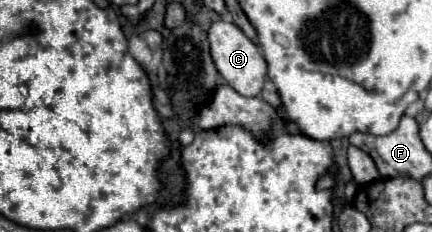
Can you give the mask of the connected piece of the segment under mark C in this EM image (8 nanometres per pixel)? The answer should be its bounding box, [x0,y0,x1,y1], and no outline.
[207,19,267,97]

